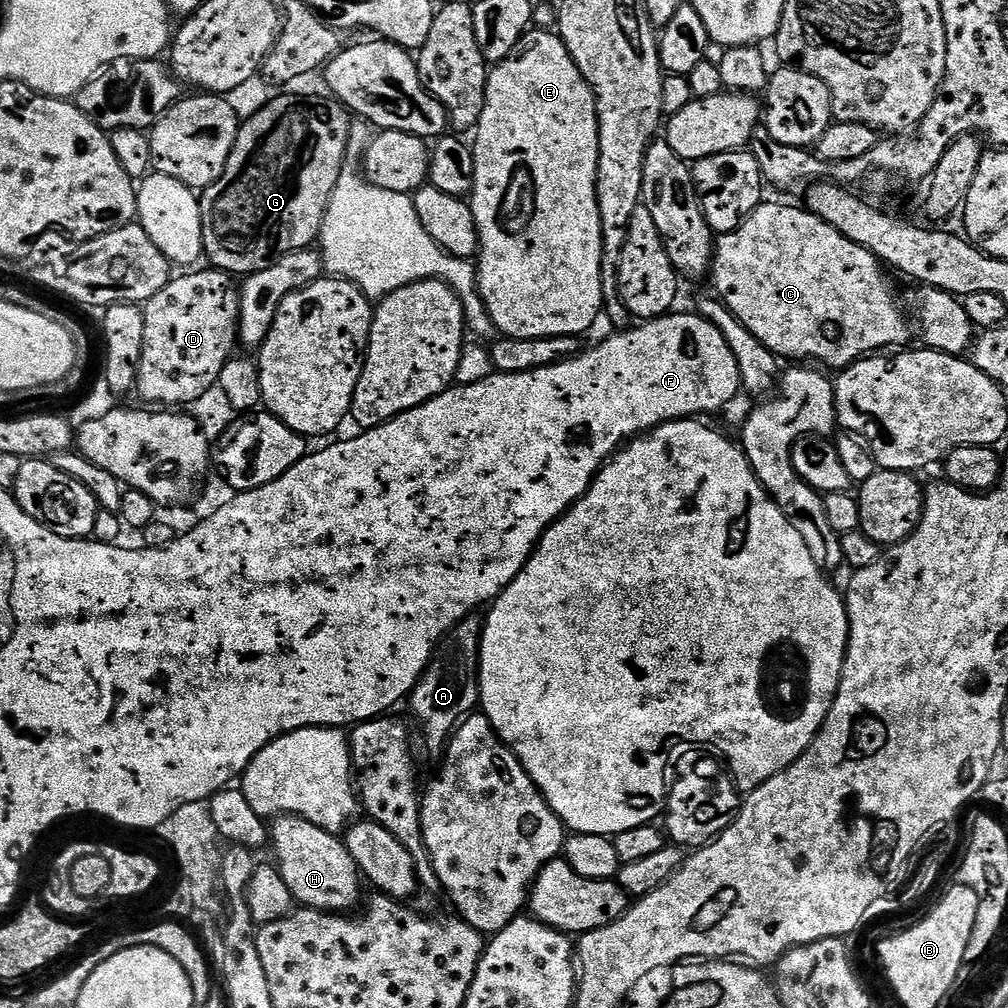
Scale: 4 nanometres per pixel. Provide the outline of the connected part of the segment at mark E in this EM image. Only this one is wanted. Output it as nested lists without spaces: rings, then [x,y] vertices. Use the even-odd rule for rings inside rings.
[[[555,31],[524,33],[516,51],[501,60],[489,71],[488,85],[484,95],[484,109],[474,129],[476,140],[472,144],[474,154],[474,186],[470,203],[474,222],[480,235],[478,253],[478,279],[480,293],[486,302],[486,310],[494,322],[497,333],[514,338],[554,338],[555,336],[583,337],[592,328],[596,319],[601,319],[604,306],[602,290],[602,222],[596,197],[596,171],[598,170],[598,118],[596,99],[592,87],[582,78],[570,50],[566,50],[563,40]]]

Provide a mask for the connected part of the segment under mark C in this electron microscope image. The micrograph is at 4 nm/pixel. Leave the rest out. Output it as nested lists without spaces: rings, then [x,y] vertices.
[[[762,202],[754,211],[732,232],[725,232],[715,241],[715,255],[712,258],[710,269],[710,281],[716,287],[715,295],[723,301],[725,307],[729,309],[744,324],[746,330],[752,332],[754,336],[761,340],[766,347],[777,358],[792,360],[788,362],[815,362],[825,369],[836,368],[843,370],[855,364],[865,354],[876,354],[881,350],[896,350],[911,338],[912,332],[908,329],[908,320],[904,317],[904,308],[900,305],[900,300],[896,297],[896,292],[892,289],[892,280],[887,276],[885,265],[880,263],[878,257],[873,252],[866,250],[861,244],[850,242],[841,234],[833,224],[828,224],[822,218],[818,218],[813,212],[809,212],[807,207],[795,208],[792,204],[768,204]]]

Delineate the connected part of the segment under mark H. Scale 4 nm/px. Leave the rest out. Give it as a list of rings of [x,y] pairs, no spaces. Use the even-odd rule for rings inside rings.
[[[278,816],[270,824],[270,846],[276,850],[275,863],[286,886],[290,886],[290,894],[297,905],[333,914],[348,914],[355,909],[352,907],[360,900],[362,877],[354,858],[337,833],[322,830],[322,826],[314,826],[314,822],[306,822],[301,816]]]

